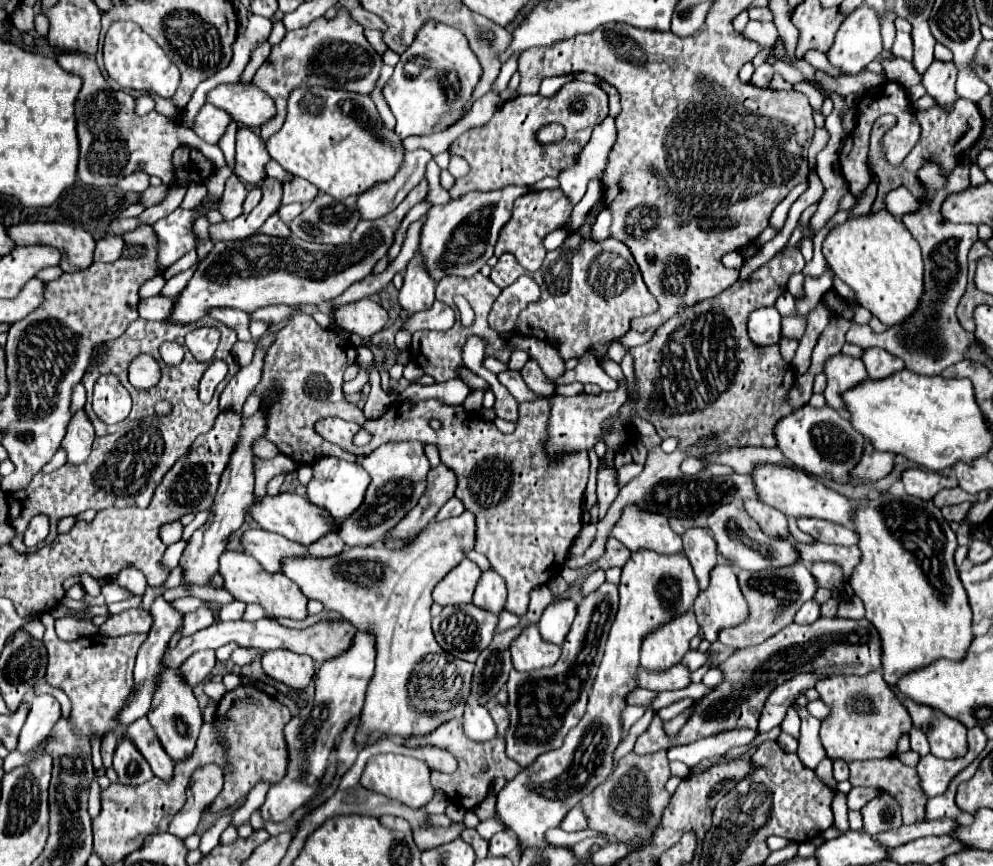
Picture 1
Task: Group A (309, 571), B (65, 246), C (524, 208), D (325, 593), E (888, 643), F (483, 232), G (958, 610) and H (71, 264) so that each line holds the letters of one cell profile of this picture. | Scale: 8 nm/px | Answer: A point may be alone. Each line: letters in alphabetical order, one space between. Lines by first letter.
A D
B H
C
E G
F

